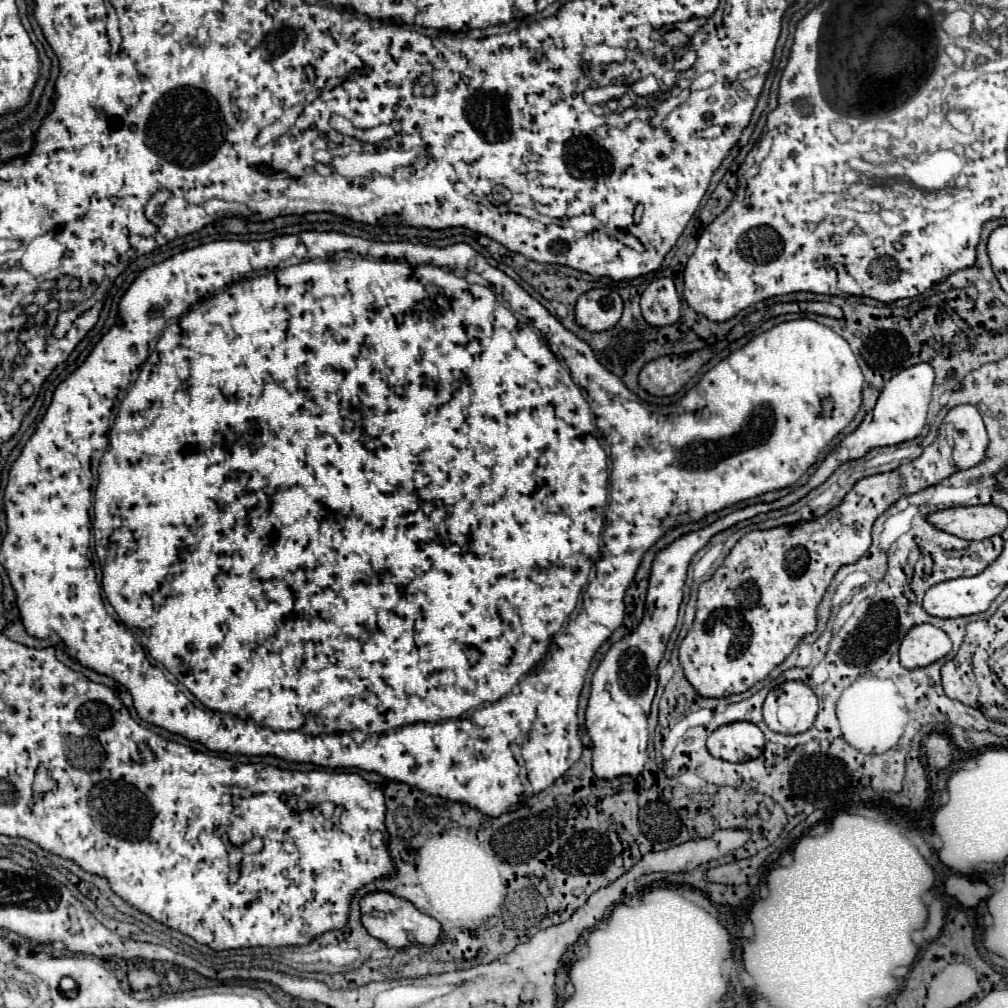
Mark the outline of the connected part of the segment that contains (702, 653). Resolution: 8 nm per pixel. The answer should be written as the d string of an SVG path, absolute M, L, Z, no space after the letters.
M970 404L954 406L944 418L938 438L928 448L924 448L916 460L906 462L896 470L858 480L836 508L820 518L814 518L812 524L776 526L770 530L754 530L742 536L714 576L700 586L694 628L688 630L680 644L680 664L696 692L708 698L722 698L744 692L756 682L764 680L772 668L790 656L802 636L814 632L818 602L822 600L838 568L844 564L854 564L870 548L870 530L874 520L898 498L934 486L956 470L976 466L984 460L986 446L988 436L980 412Z

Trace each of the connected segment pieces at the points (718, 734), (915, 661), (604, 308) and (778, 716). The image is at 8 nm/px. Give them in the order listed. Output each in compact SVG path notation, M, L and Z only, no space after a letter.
M724 724L710 734L708 750L712 756L728 762L754 760L764 750L764 734L756 724Z
M918 624L908 630L900 644L900 662L912 670L944 658L950 650L952 642L944 630L932 624Z
M596 288L582 294L576 302L576 322L592 332L612 328L622 316L622 298L608 288Z
M784 682L772 688L764 702L764 722L780 734L806 732L816 718L818 698L804 682Z

